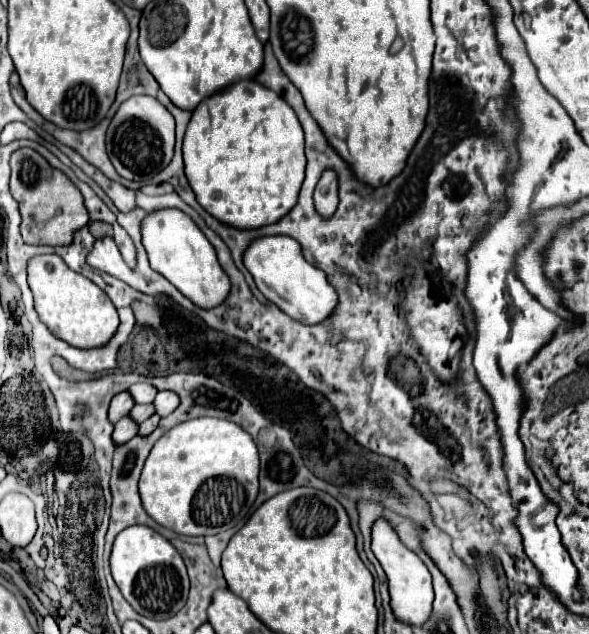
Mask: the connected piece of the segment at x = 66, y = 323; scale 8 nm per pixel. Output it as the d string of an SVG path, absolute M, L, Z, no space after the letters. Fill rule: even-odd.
M36 255L28 261L28 285L34 293L34 307L40 321L66 343L90 349L104 345L118 329L118 313L108 295L88 277L74 273L58 255Z

